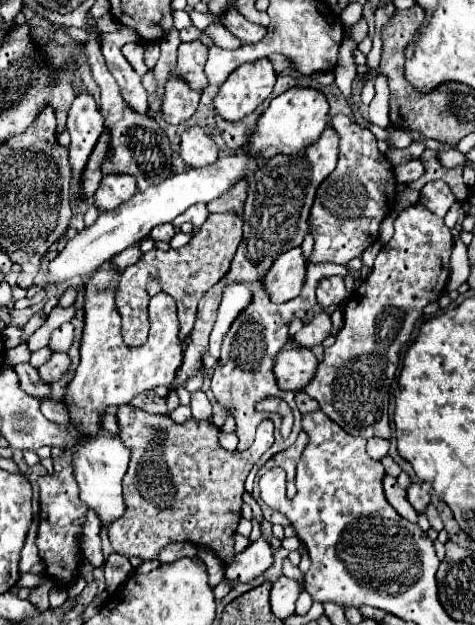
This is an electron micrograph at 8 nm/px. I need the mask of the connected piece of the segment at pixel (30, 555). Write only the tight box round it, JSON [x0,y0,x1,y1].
[19,523,39,573]

